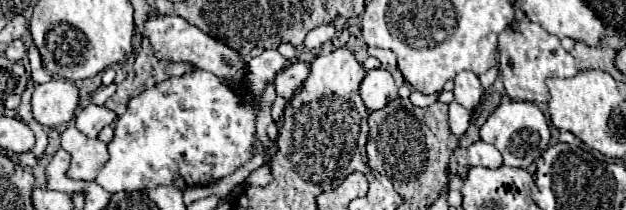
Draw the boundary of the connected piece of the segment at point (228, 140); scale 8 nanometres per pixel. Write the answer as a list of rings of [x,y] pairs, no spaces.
[[[265,49],[259,57],[247,61],[247,81],[253,87],[251,89],[253,105],[243,103],[241,97],[233,95],[233,89],[223,85],[215,75],[207,71],[189,71],[181,77],[167,79],[147,89],[143,95],[131,99],[127,111],[117,119],[115,137],[109,143],[111,159],[99,171],[95,181],[107,193],[119,193],[119,191],[135,191],[135,189],[167,185],[167,183],[187,189],[187,187],[203,185],[203,181],[209,179],[223,179],[225,175],[233,173],[237,167],[241,167],[253,157],[251,145],[255,141],[255,113],[257,113],[259,95],[265,83],[273,81],[275,75],[281,69],[285,69],[285,65],[287,59],[277,49]]]

